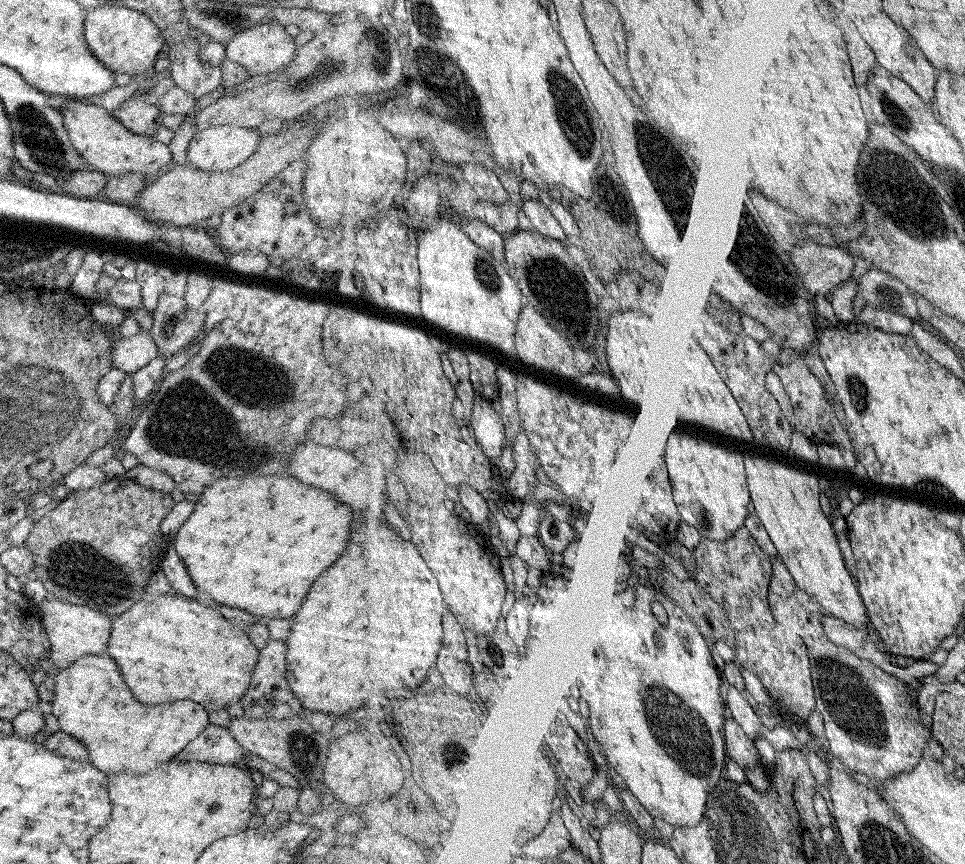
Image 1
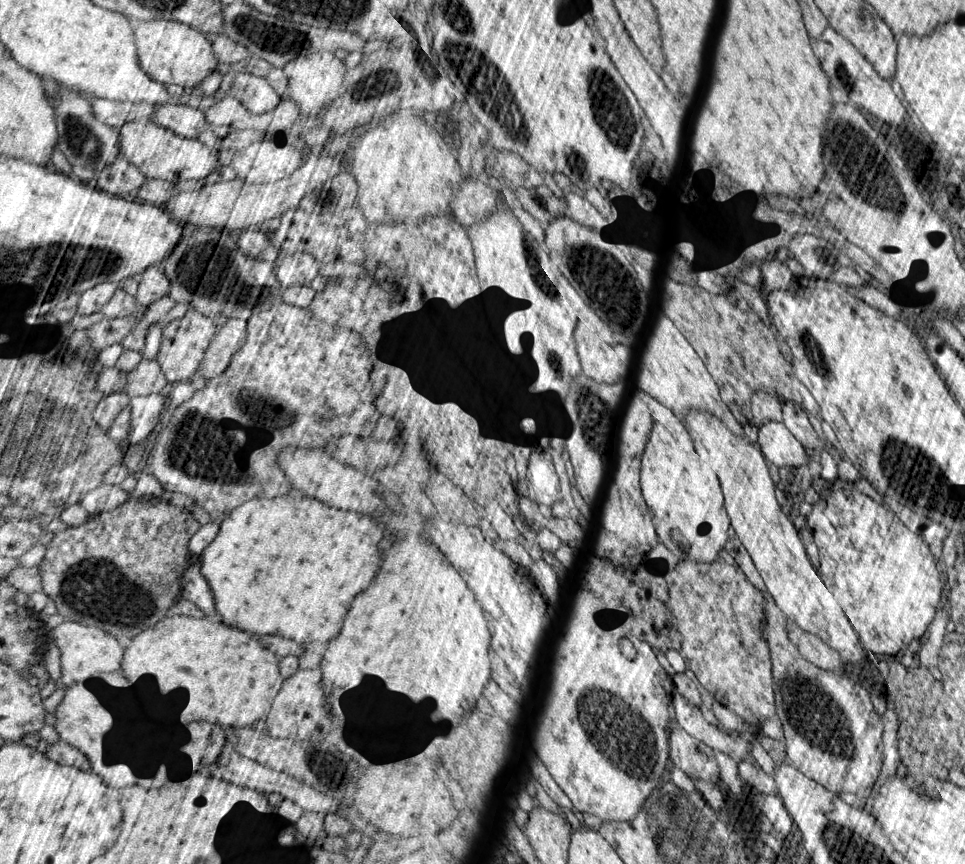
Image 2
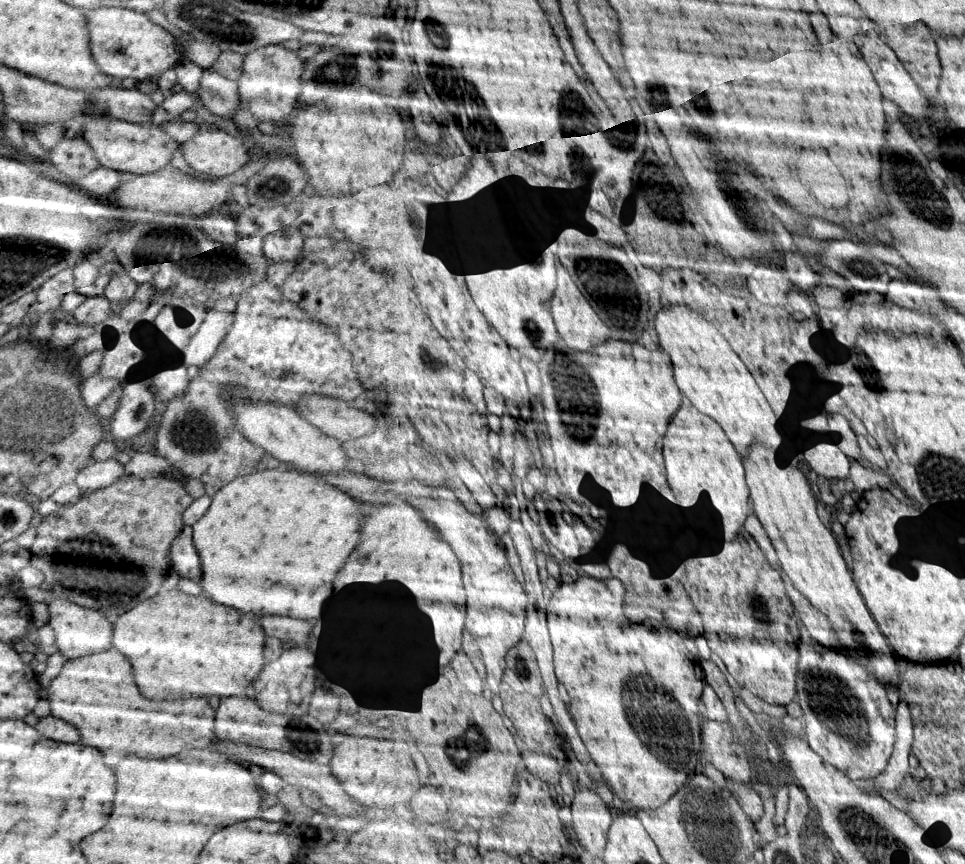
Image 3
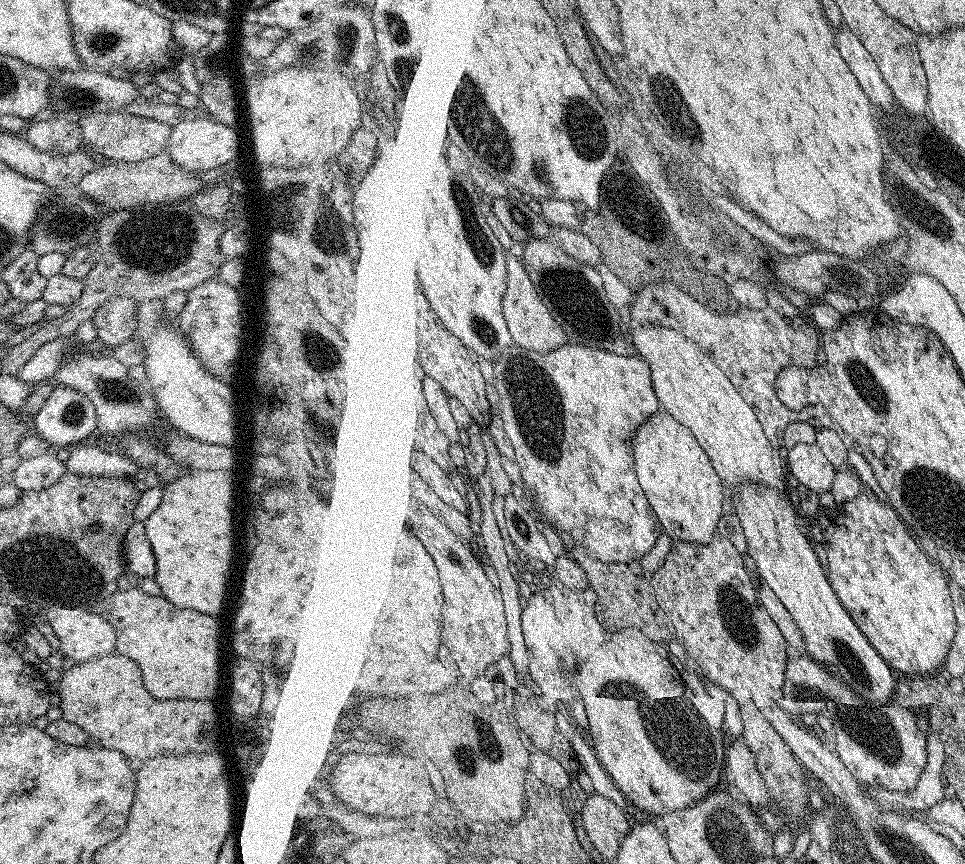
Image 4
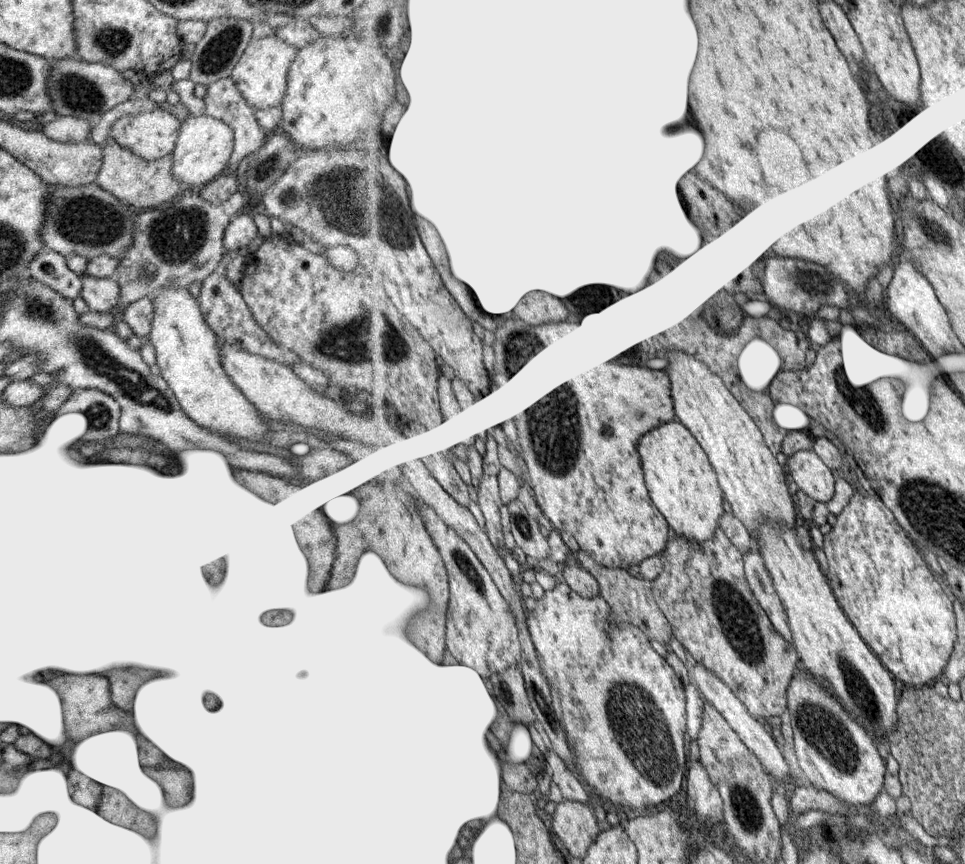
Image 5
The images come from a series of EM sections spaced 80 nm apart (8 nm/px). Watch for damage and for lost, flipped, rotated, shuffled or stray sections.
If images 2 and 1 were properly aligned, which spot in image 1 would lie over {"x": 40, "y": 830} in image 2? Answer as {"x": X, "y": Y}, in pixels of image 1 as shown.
{"x": 31, "y": 815}

